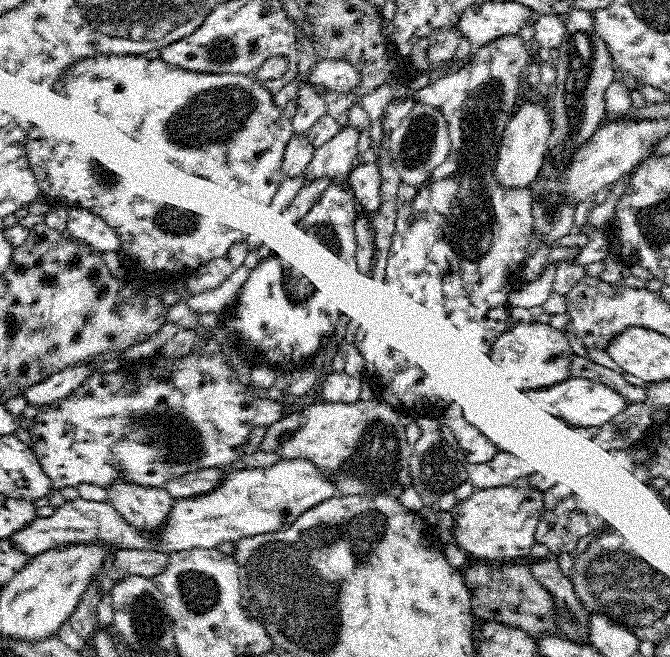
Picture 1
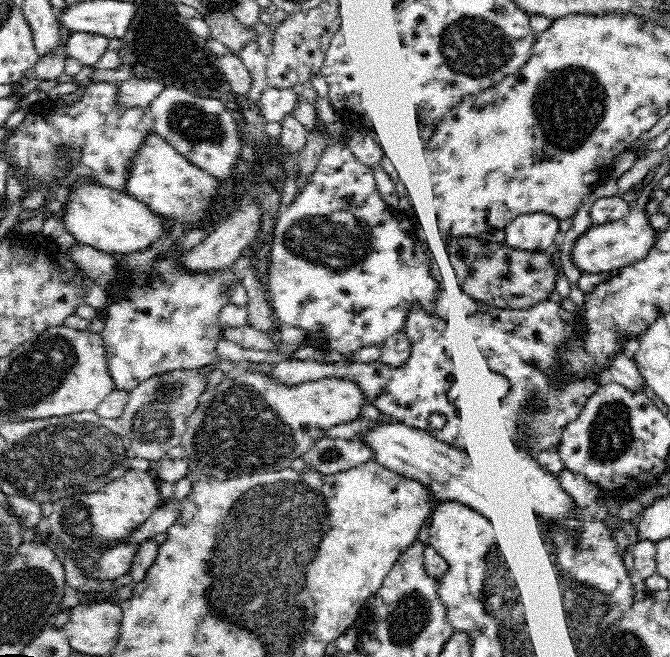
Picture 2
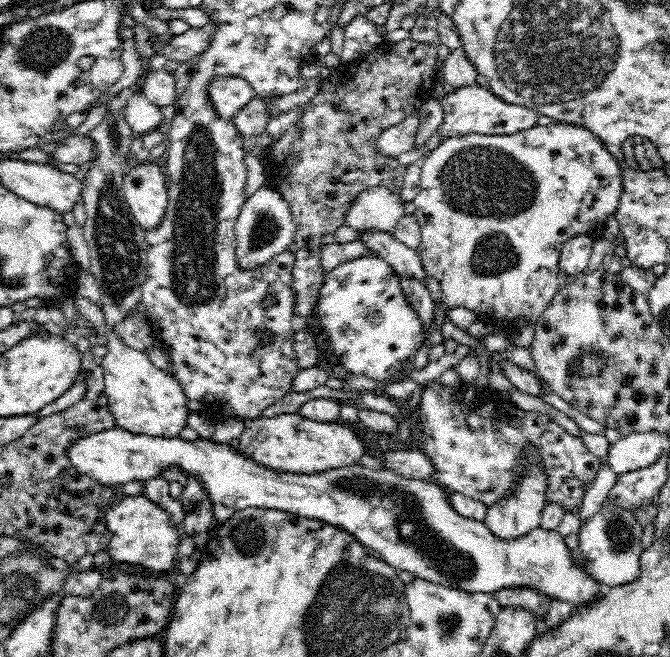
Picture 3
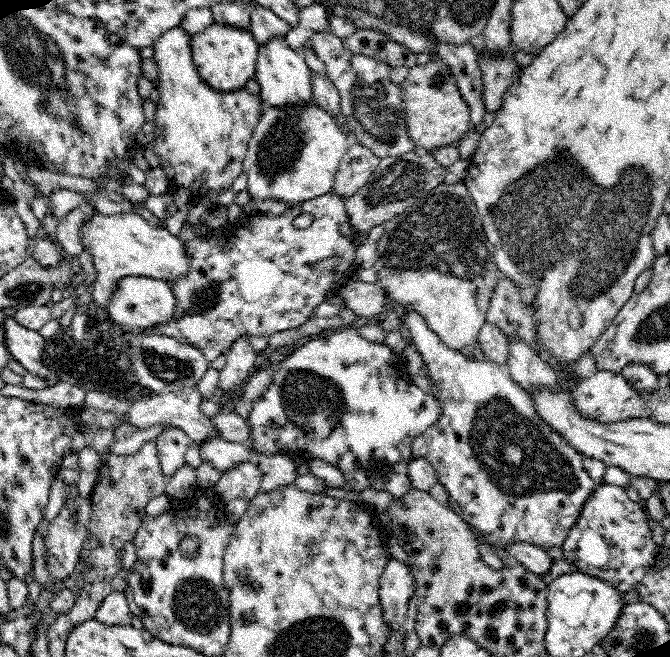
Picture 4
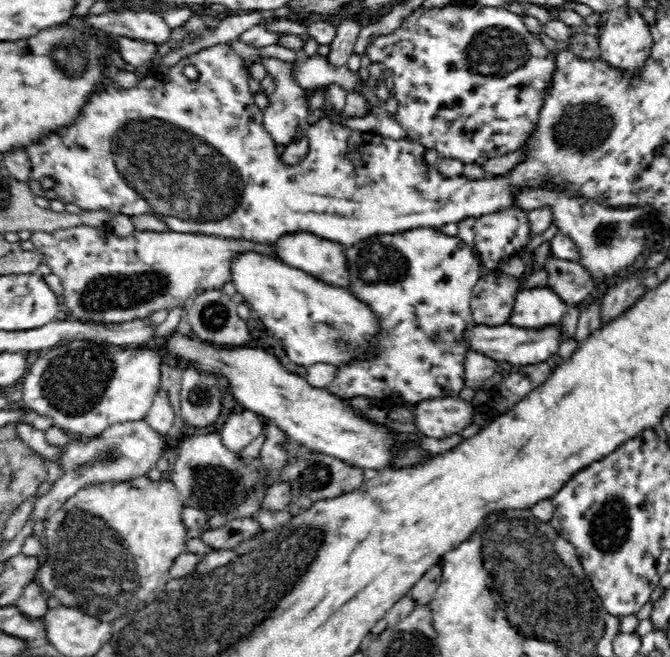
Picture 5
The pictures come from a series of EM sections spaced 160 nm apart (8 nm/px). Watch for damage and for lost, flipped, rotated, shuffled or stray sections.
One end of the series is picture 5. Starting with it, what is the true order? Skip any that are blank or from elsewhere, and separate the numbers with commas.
5, 2, 4, 1, 3

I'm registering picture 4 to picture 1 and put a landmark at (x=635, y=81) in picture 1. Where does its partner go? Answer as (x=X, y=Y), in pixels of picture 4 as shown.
(x=26, y=243)

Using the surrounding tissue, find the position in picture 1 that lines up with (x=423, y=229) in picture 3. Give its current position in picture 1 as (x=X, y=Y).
(x=276, y=169)

